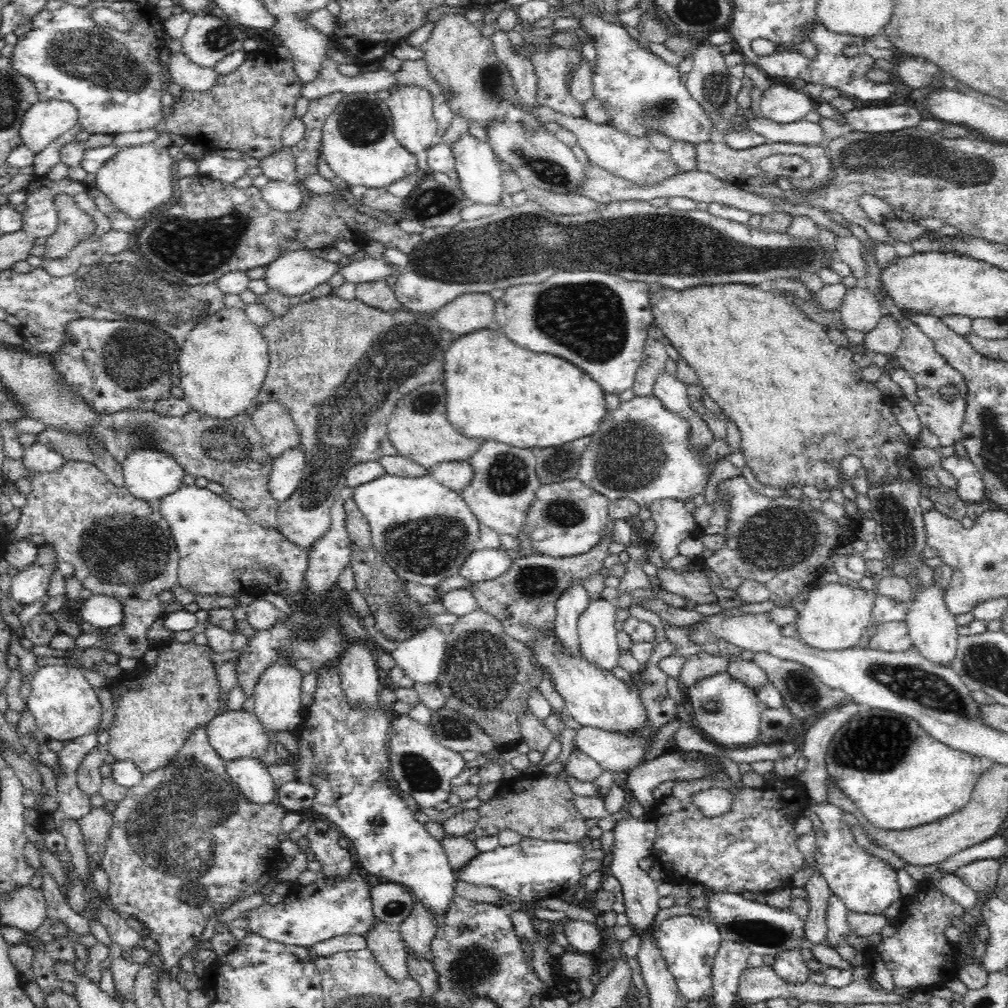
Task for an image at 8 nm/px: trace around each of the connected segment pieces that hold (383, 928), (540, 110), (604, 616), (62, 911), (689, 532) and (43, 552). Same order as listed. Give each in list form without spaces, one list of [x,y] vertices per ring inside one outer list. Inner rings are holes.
[[[377,920],[377,926],[365,937],[367,947],[372,951],[380,968],[392,980],[400,982],[408,978],[406,949],[401,933],[388,928],[389,922]]]
[[[540,104],[533,112],[537,119],[540,119],[541,124],[558,121],[561,127],[571,130],[578,138],[577,145],[587,154],[590,164],[602,167],[613,175],[625,178],[632,183],[655,185],[681,172],[673,164],[670,152],[660,153],[648,139],[630,137],[630,135],[619,133],[609,125],[595,123],[585,117],[568,117]]]
[[[592,601],[577,623],[581,655],[588,664],[608,673],[619,666],[621,657],[614,628],[617,610],[616,601]]]
[[[48,872],[41,877],[41,888],[47,900],[47,916],[61,920],[69,930],[80,936],[90,932],[89,922],[64,901],[64,895],[54,877]]]
[[[662,499],[653,502],[649,509],[649,518],[656,524],[650,545],[658,551],[662,561],[668,562],[679,554],[680,543],[688,536],[695,536],[701,528],[683,502]]]
[[[50,543],[40,545],[37,562],[12,578],[9,592],[12,606],[20,605],[26,609],[39,599],[42,600],[47,595],[50,580],[57,572],[60,561],[55,548]]]

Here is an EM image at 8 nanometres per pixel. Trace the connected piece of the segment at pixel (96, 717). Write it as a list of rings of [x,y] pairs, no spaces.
[[[46,665],[37,667],[33,676],[27,707],[35,718],[36,728],[44,732],[48,740],[60,740],[64,744],[100,728],[99,699],[80,668],[70,665]]]

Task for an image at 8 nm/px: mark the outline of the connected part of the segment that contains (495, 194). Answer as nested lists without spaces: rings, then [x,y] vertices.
[[[468,132],[461,140],[451,146],[458,173],[457,185],[463,190],[466,203],[477,203],[488,206],[499,206],[502,202],[503,182],[502,171],[497,163],[491,146],[478,141]]]

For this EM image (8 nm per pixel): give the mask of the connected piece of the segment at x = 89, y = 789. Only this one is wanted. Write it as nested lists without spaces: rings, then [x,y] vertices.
[[[98,745],[88,752],[76,769],[76,780],[79,789],[90,797],[99,793],[103,779],[100,766],[104,764],[104,758],[108,754],[108,745]]]

